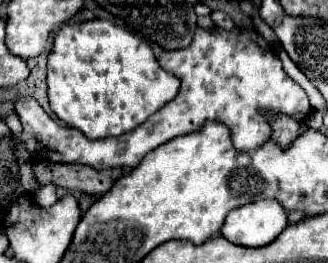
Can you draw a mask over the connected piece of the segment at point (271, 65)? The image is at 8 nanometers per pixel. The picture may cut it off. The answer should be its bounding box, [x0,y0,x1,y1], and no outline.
[16,27,312,169]

